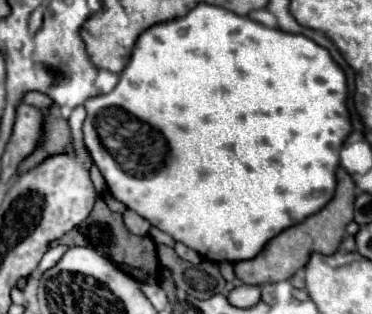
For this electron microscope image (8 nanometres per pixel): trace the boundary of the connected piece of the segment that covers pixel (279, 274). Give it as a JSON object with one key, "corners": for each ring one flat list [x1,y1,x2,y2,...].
{"corners":[[338,169,338,187,334,193,334,199,316,215,308,217,306,221,282,231,280,235,276,235,272,241,268,241,268,245,260,251,260,255,256,255,250,261,238,261,234,265,236,277,246,283,246,285,260,285,260,283,276,283,276,281,286,281,290,279,298,269,302,269,308,263,308,257,312,253,324,253,324,255,332,255,338,251,340,241,346,233,346,225,354,219,354,181,352,177,344,171]]}

